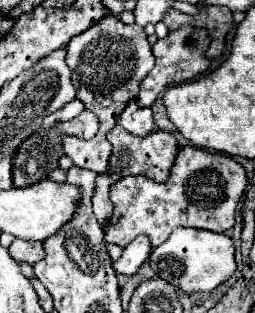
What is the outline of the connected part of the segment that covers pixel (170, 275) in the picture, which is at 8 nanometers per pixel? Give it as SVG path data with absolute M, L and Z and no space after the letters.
M179 227L163 245L153 249L149 263L161 279L173 281L173 285L185 293L213 291L235 273L235 249L231 237L225 233Z

